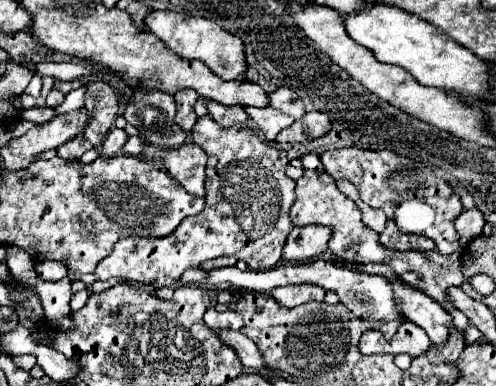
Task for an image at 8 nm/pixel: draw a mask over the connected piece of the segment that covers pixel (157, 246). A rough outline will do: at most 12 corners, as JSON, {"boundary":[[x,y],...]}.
{"boundary":[[200,117],[206,205],[124,237],[96,279],[170,287],[214,257],[272,269],[294,227],[286,151]]}

